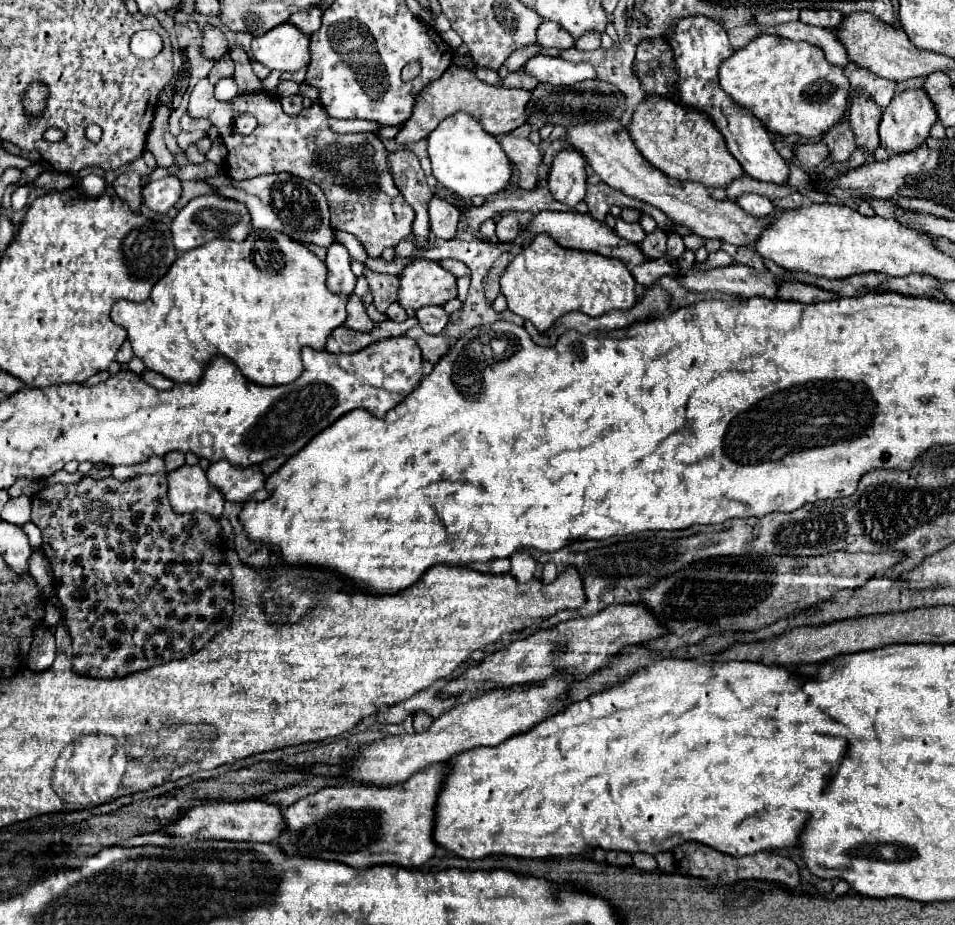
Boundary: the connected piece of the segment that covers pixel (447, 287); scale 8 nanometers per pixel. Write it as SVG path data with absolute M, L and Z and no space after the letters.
M415 258L405 266L399 290L399 304L405 310L419 310L427 304L445 306L453 298L457 298L455 276L437 262Z

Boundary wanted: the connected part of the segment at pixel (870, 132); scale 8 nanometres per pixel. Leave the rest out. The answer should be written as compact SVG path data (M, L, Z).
M863 90L853 92L853 100L849 106L849 122L855 132L859 148L869 148L869 150L879 148L877 126L879 126L881 114L883 110L869 98L867 92Z

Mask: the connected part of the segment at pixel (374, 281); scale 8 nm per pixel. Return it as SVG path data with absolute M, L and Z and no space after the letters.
M367 272L365 274L371 294L373 294L373 304L381 314L385 314L387 306L397 300L397 290L399 290L399 276L389 276L389 274L379 274L379 272Z

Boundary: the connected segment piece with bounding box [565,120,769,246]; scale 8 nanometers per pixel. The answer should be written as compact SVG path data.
M619 120L605 122L587 122L587 126L567 126L565 142L577 152L583 154L587 164L601 176L605 184L615 190L625 192L631 198L653 204L663 210L671 220L681 226L691 228L697 236L719 238L735 246L751 246L753 238L761 236L761 230L769 226L769 218L753 218L745 214L735 202L723 200L717 202L709 196L707 188L697 182L677 182L665 176L661 170L653 168L637 150L631 140L629 130Z

